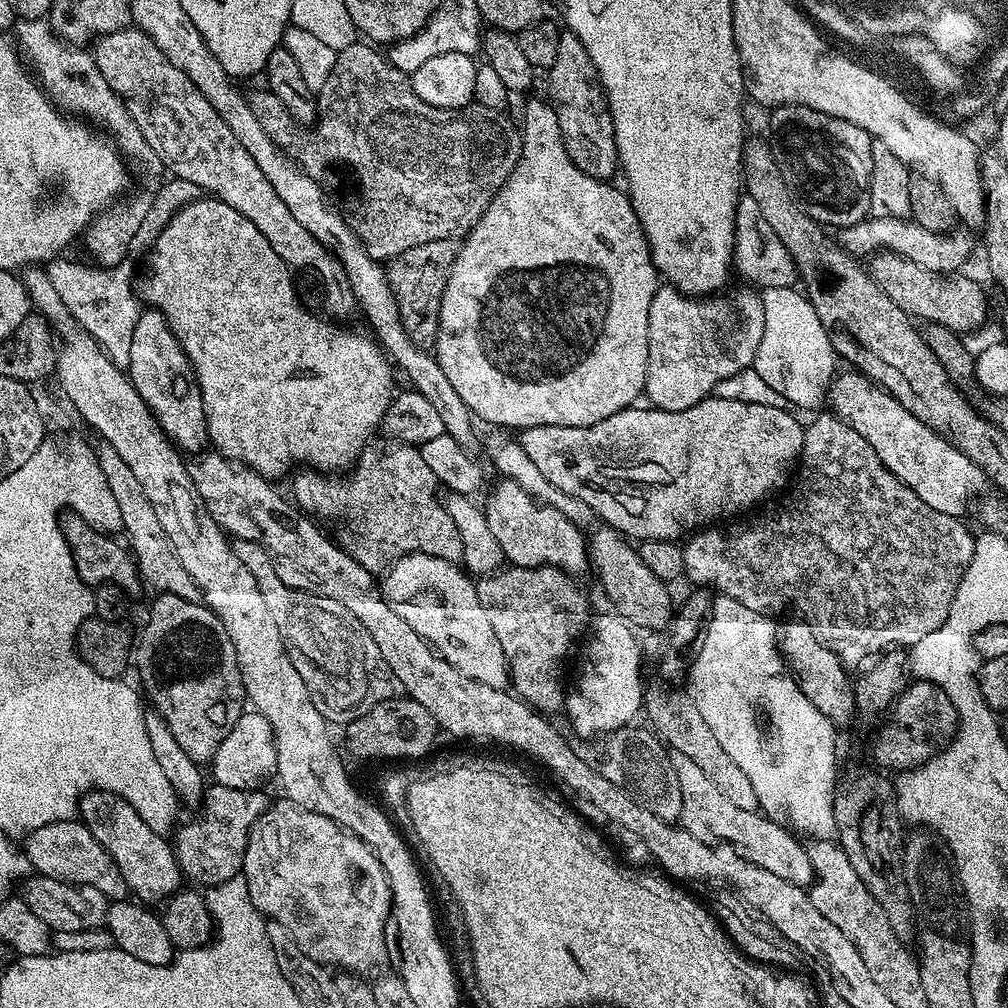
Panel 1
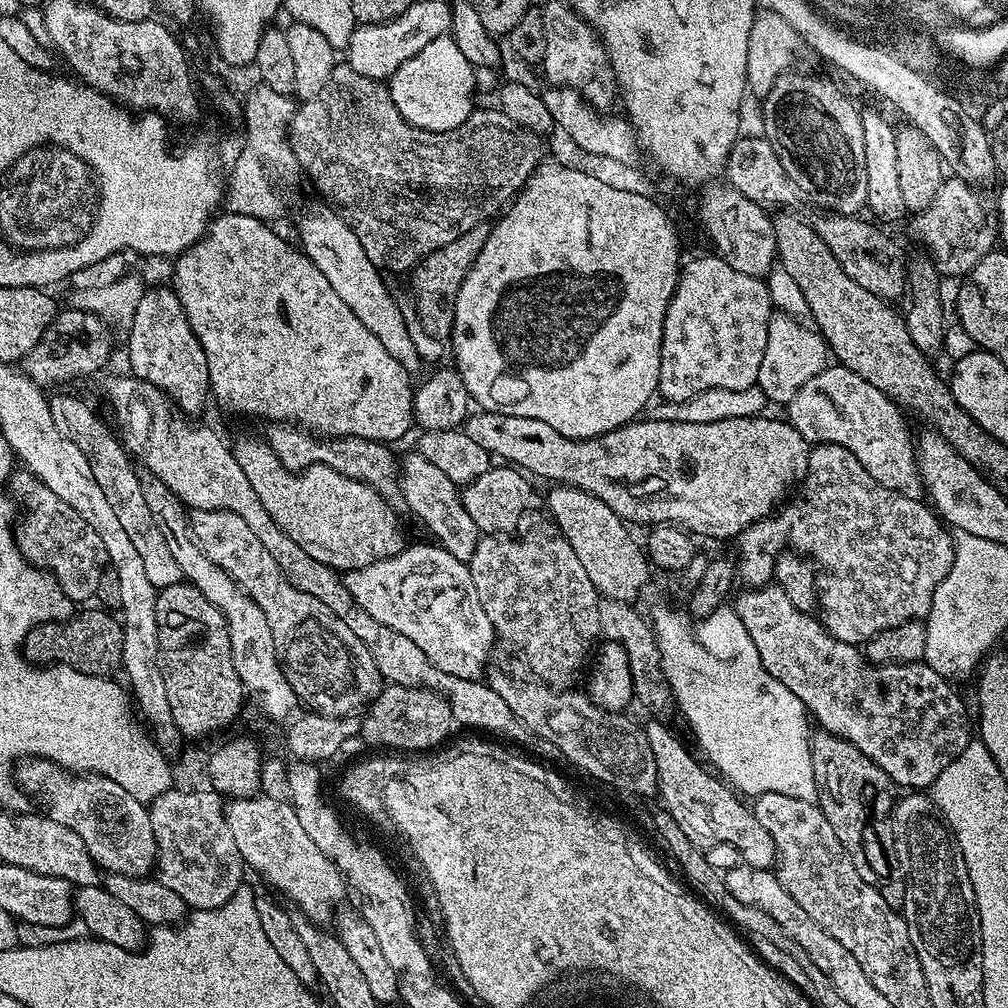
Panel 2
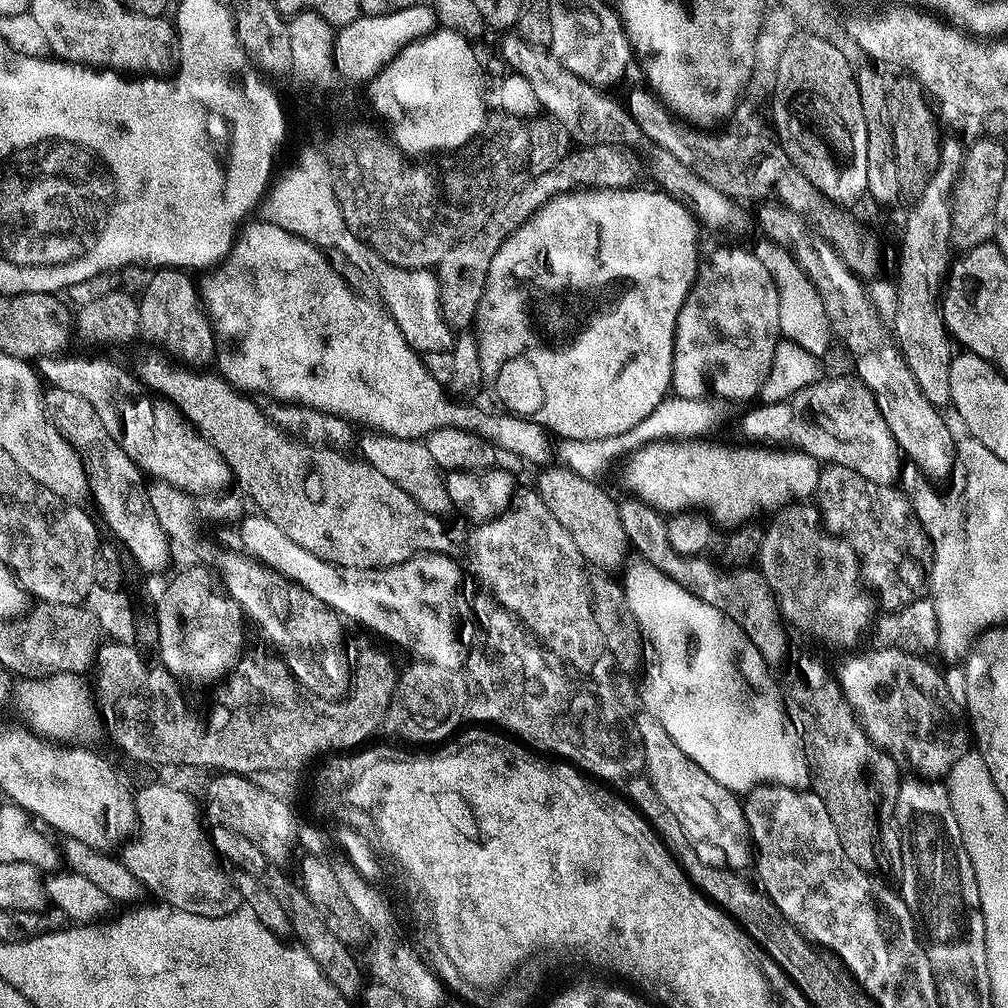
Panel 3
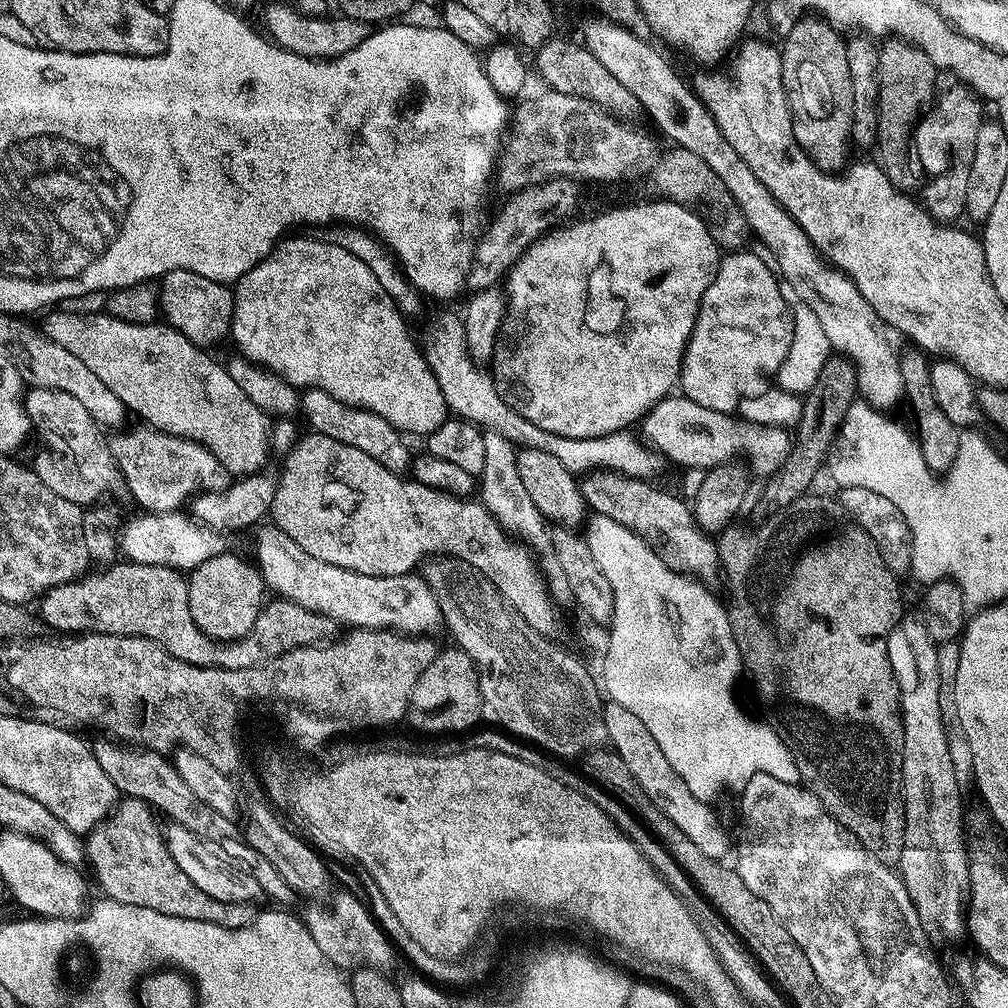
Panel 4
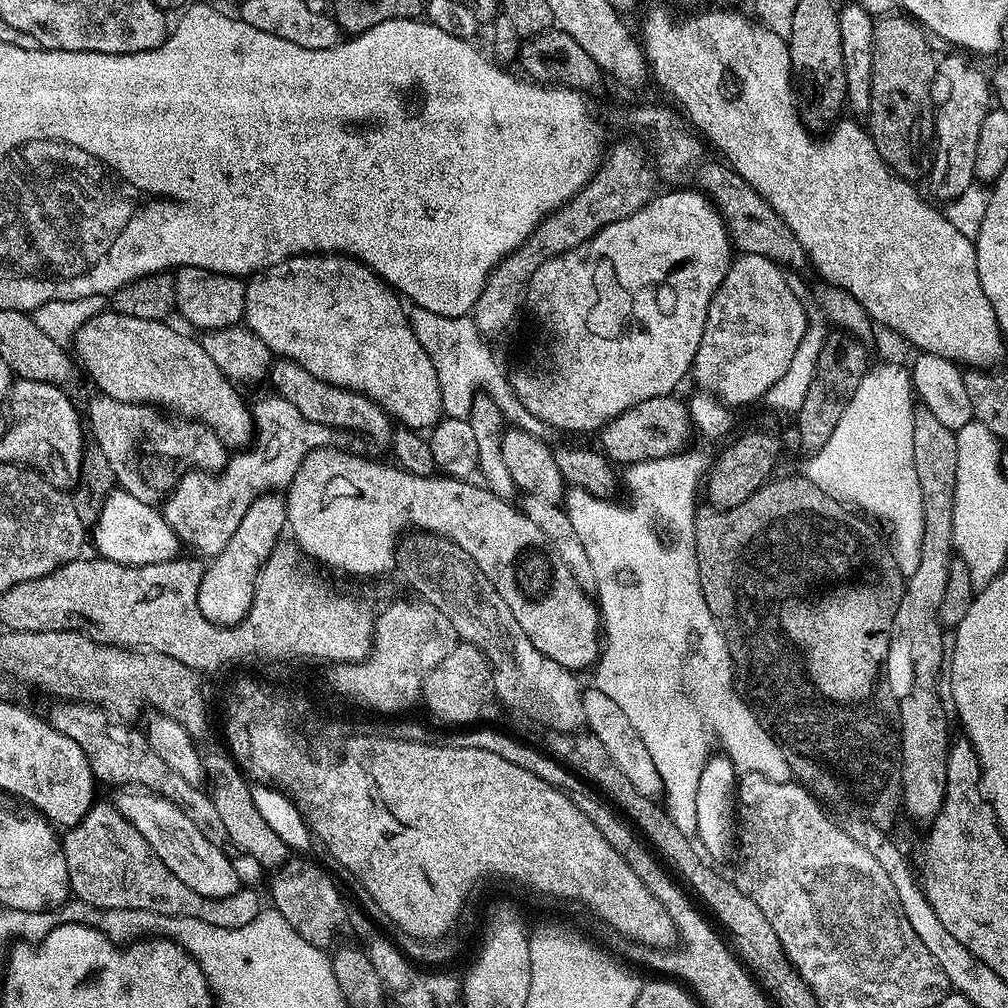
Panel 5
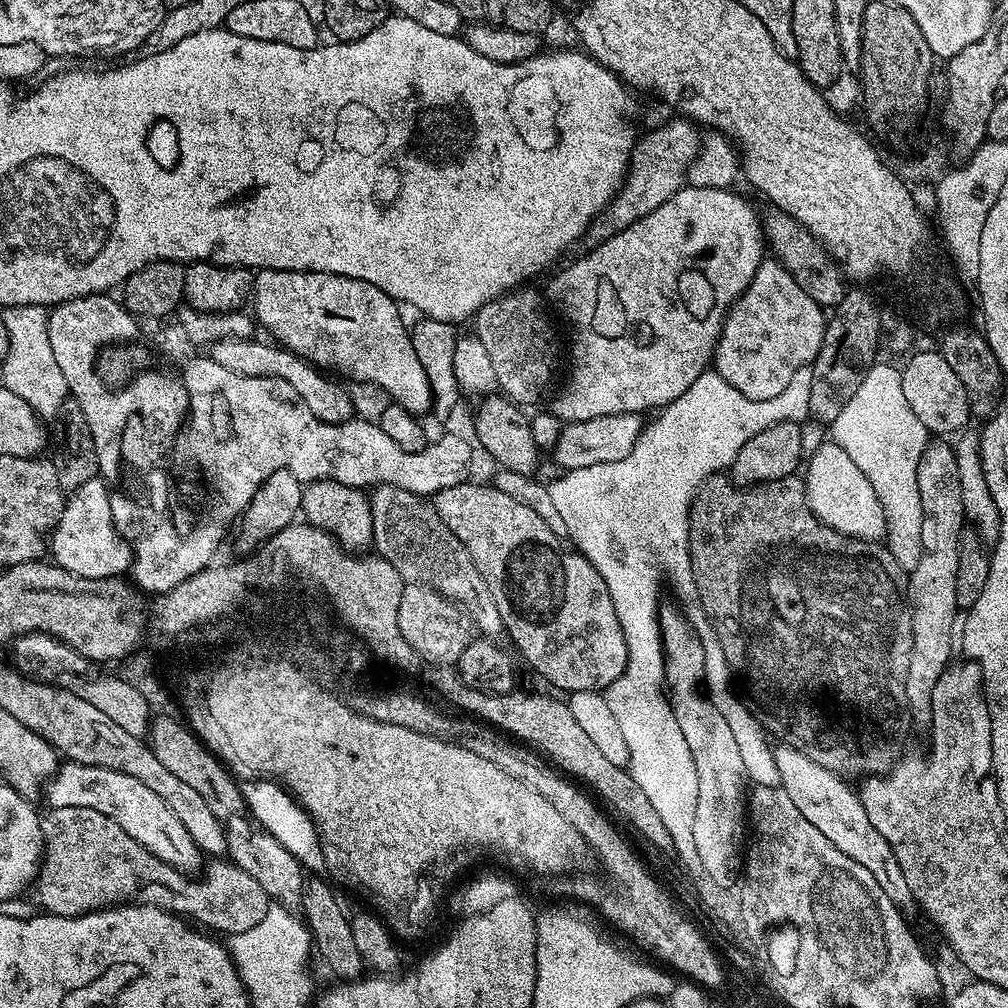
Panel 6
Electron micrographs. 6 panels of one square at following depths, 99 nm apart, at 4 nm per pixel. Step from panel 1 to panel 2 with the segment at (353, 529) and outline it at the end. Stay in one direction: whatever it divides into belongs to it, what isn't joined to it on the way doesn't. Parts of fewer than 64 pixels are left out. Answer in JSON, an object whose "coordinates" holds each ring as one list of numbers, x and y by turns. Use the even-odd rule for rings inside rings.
{"coordinates":[[272,422,267,425,267,428,268,445,278,454,282,466,286,466,291,472,299,474,313,464,325,464,330,466,330,470,338,470,338,474,346,474,346,478,366,482,385,498,397,495,398,456,388,449,391,447,387,443,357,436,325,438,288,422]]}

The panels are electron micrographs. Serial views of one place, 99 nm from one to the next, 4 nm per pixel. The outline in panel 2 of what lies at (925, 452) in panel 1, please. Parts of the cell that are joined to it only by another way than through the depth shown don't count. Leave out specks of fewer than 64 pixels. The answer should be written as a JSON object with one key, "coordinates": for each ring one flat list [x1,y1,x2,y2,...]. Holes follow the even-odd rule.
{"coordinates":[[841,364,827,365,798,390,786,405,786,412,788,422,809,444,840,445,850,450,880,485,912,499,921,497,916,444,902,416,903,411,860,374]]}

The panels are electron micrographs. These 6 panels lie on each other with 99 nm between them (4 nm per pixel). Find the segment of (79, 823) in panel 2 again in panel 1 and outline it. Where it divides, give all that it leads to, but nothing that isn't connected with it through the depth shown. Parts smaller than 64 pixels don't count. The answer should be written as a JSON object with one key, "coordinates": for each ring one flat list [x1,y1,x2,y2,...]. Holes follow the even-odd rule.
{"coordinates":[[87,792,80,797,78,816,90,834,94,834,94,838,98,838,98,842,102,842,102,846,114,858,129,893,137,901,156,906,181,891,180,863,176,860,176,850,169,837,150,830,150,826,142,822,142,814,138,814,138,810,134,810,134,806,130,806,118,794]]}

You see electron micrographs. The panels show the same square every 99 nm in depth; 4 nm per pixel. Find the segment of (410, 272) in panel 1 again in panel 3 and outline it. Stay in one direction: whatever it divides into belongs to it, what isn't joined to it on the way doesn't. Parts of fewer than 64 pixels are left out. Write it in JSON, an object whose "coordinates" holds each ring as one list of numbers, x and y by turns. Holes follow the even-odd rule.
{"coordinates":[[597,142,586,147,590,148,584,148,581,152,569,151,567,156,550,166,550,170,540,172,529,184,522,185,505,204,500,205,496,215,482,226,480,232,451,248,446,258,442,258,438,265,440,311,451,329,467,329,473,323,492,259,508,238,515,235,544,205,577,190,627,189,637,183,636,160,628,153,631,151,614,144]]}

